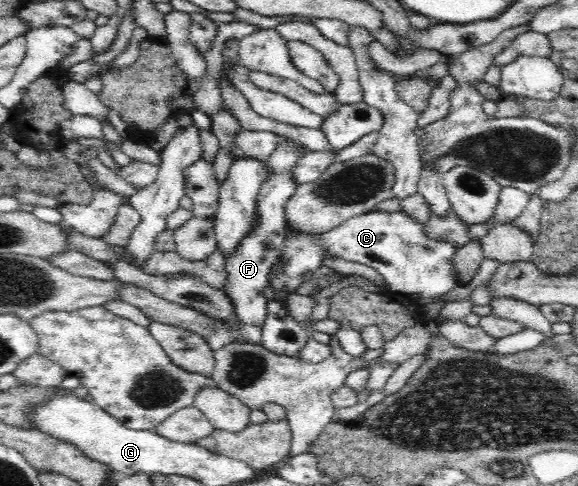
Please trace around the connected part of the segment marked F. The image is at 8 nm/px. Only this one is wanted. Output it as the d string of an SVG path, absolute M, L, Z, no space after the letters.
M283 139L275 147L273 154L265 161L269 175L261 185L258 199L256 199L258 223L254 225L254 231L248 233L240 241L240 248L230 258L225 259L228 283L222 287L222 292L226 292L226 296L230 296L237 319L246 325L257 325L261 328L264 325L267 297L263 294L263 289L268 286L270 269L281 255L284 239L288 236L284 213L286 201L299 186L298 182L294 180L292 167L300 161L300 157L307 150L300 142L290 139Z

